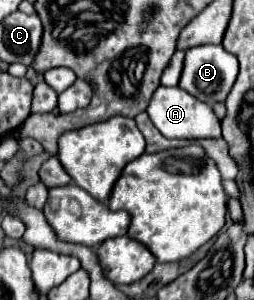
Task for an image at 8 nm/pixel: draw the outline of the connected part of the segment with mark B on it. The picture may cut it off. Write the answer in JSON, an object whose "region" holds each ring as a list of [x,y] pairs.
{"region":[[[198,45],[186,51],[180,87],[204,103],[216,103],[226,99],[236,81],[236,75],[238,75],[238,61],[232,53],[224,51],[222,45]]]}

